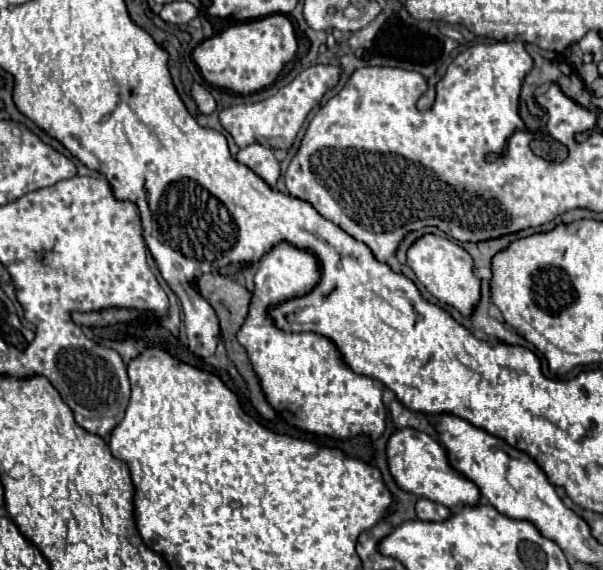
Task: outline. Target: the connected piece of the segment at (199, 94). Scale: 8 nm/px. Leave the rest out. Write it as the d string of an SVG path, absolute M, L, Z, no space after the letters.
M194 83L192 85L192 97L198 105L198 109L204 113L204 115L210 115L214 109L216 109L216 101L212 97L212 93L208 89L204 89L200 83Z

